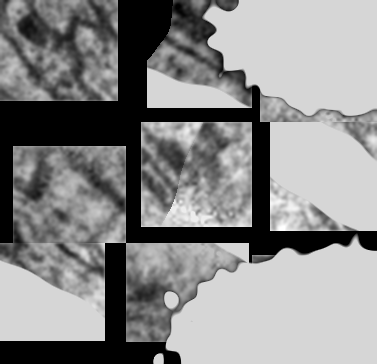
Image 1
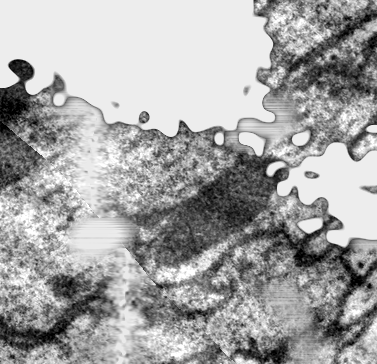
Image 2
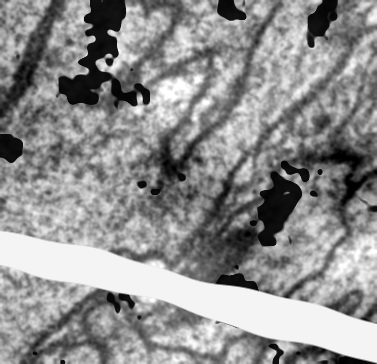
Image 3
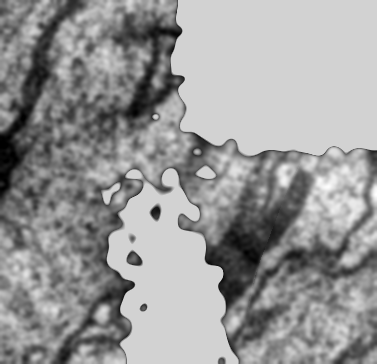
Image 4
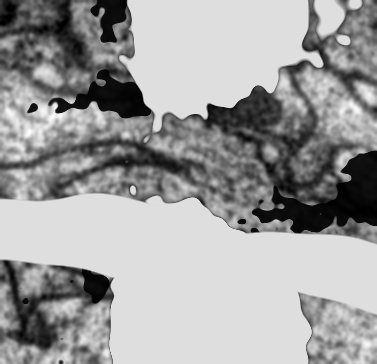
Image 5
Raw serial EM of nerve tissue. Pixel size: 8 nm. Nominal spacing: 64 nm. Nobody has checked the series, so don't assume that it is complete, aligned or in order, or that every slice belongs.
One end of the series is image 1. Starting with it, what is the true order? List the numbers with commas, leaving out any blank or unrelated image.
1, 3, 5, 4, 2

